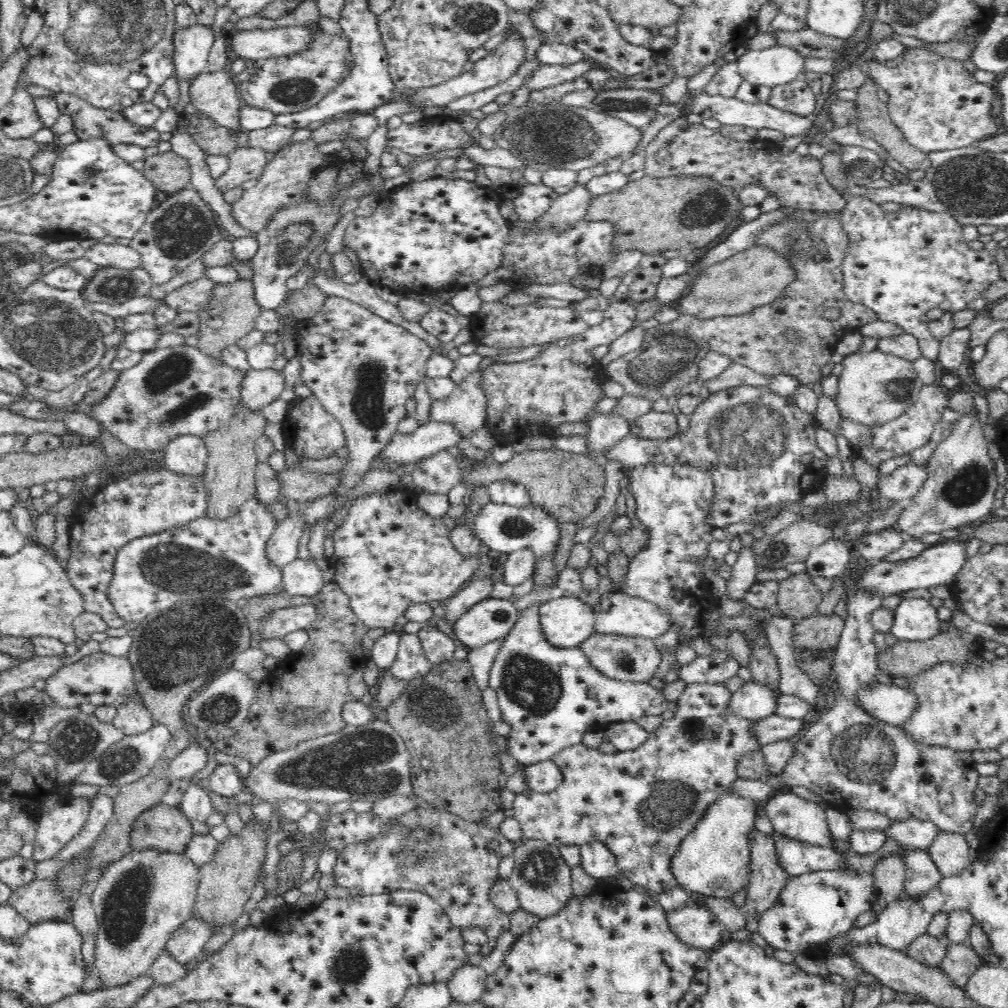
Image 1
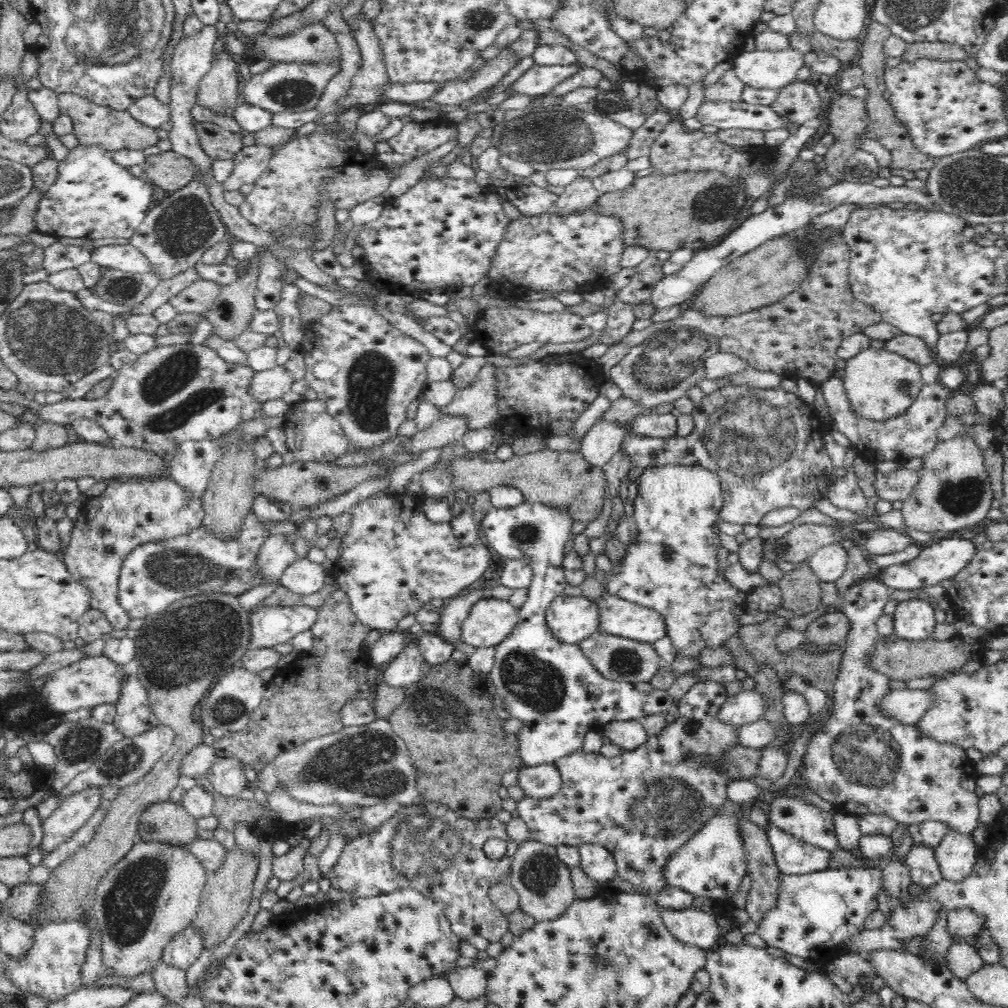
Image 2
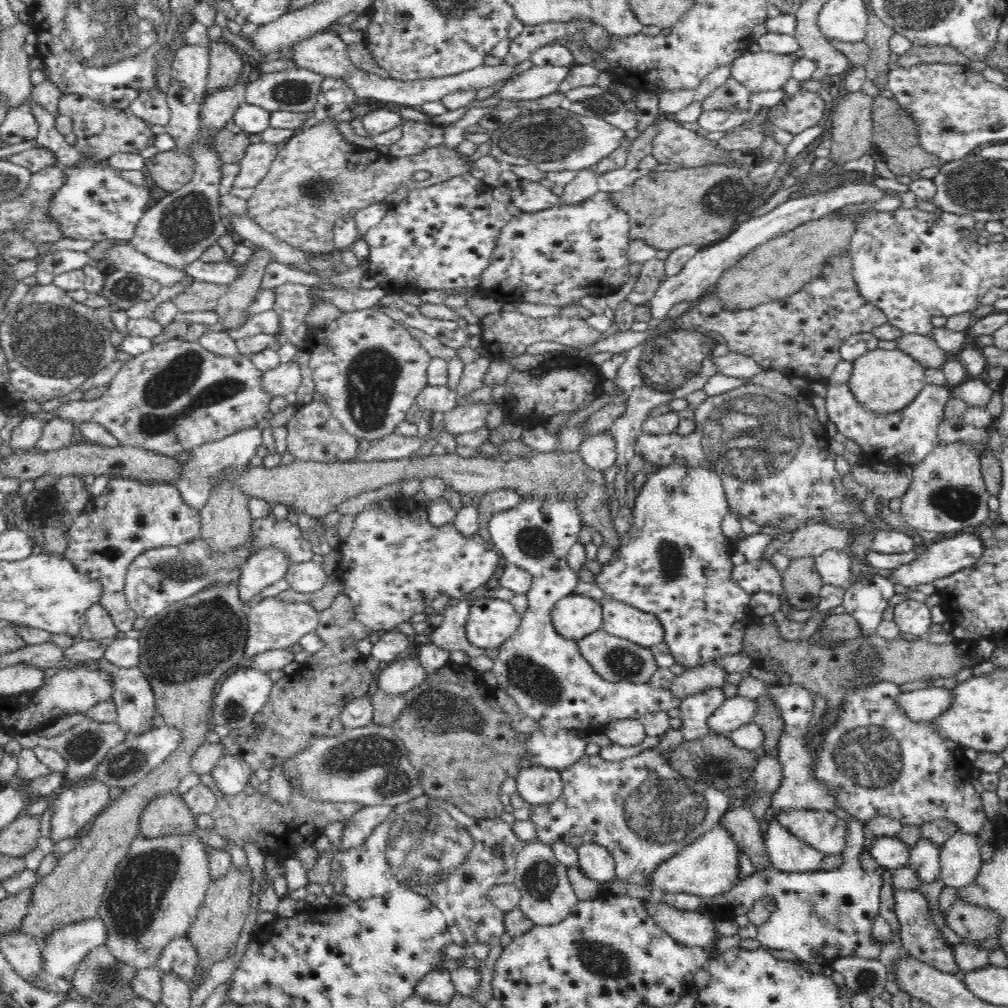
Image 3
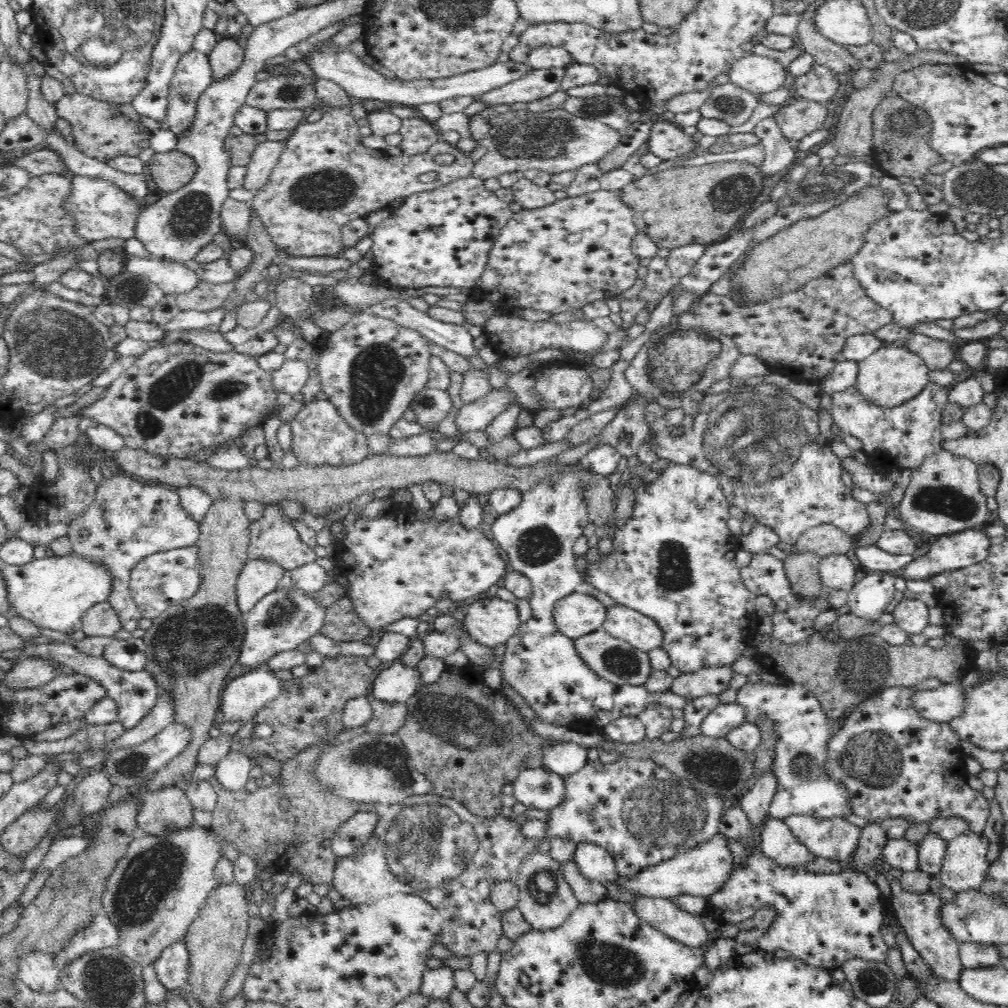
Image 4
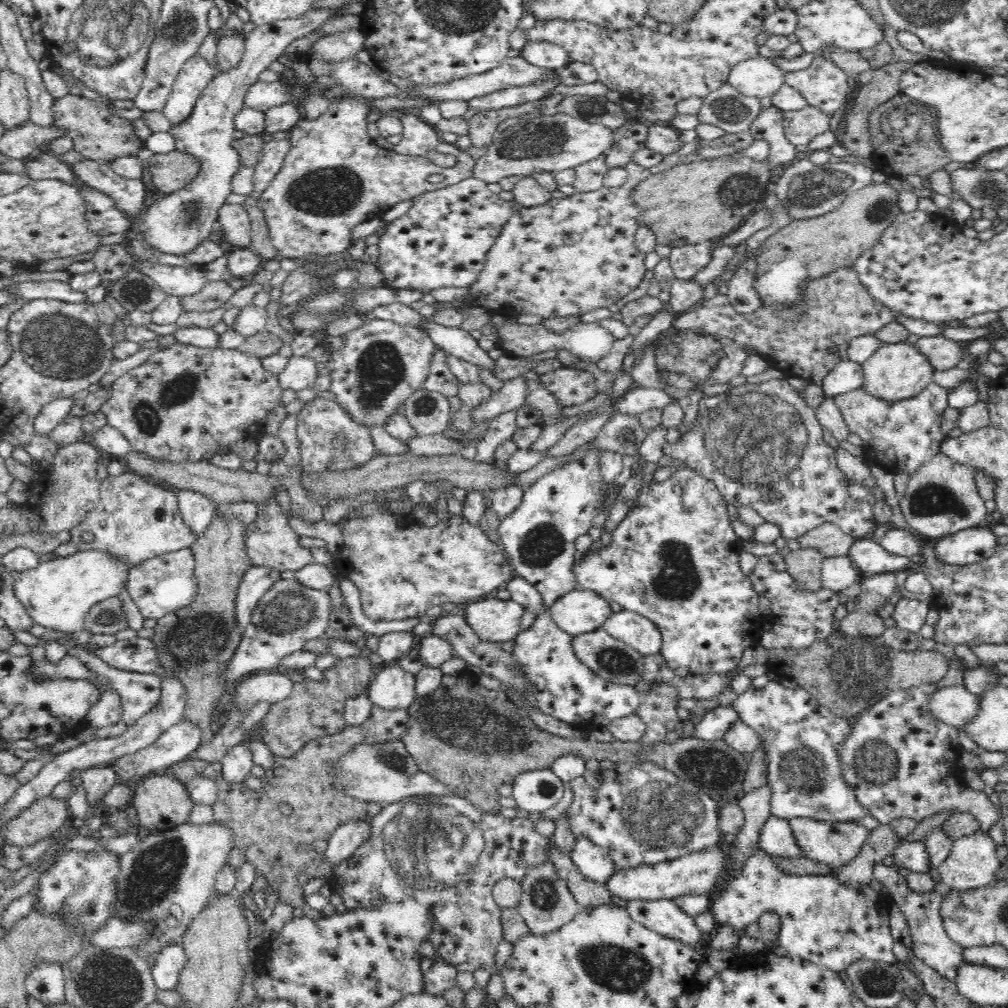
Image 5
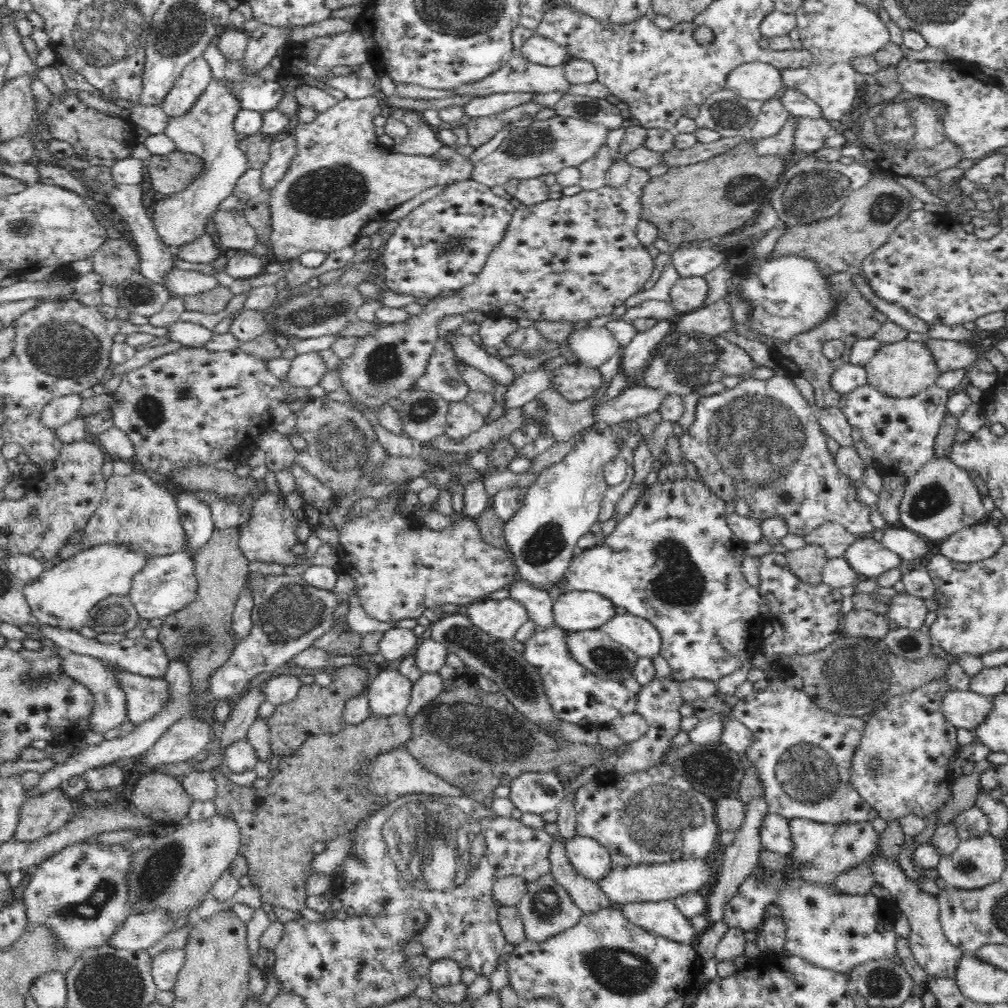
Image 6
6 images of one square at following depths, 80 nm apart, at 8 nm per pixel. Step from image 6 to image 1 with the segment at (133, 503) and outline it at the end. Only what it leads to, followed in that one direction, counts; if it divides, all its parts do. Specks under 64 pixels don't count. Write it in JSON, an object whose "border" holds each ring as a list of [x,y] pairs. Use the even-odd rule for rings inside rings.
{"border":[[[154,464],[147,468],[125,473],[121,480],[107,483],[99,487],[97,493],[85,498],[74,510],[74,539],[70,541],[70,558],[64,568],[72,583],[73,589],[84,599],[84,610],[99,614],[108,627],[120,628],[126,622],[120,620],[112,603],[108,600],[107,586],[111,579],[111,566],[117,550],[129,540],[143,534],[155,533],[164,527],[179,527],[190,519],[204,515],[207,512],[209,500],[208,487],[204,483],[204,475],[180,475],[166,466],[156,468]]]}

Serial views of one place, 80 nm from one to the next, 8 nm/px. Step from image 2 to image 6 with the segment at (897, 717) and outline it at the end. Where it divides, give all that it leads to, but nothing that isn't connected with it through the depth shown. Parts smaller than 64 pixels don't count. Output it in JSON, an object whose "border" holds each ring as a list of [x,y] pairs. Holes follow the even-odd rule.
{"border":[[[950,690],[940,704],[940,715],[957,729],[974,731],[984,722],[992,710],[992,698],[975,694],[970,690]]]}

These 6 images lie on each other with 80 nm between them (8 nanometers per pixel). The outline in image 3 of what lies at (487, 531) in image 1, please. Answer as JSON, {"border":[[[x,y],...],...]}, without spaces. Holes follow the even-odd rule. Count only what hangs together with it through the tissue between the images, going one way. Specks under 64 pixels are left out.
{"border":[[[524,498],[511,509],[495,511],[487,525],[491,544],[500,556],[532,574],[526,594],[527,609],[512,636],[498,647],[492,669],[498,682],[496,689],[504,690],[516,702],[518,712],[538,724],[538,730],[527,735],[525,742],[530,765],[562,772],[585,754],[586,740],[578,738],[576,732],[594,734],[616,720],[639,720],[649,713],[679,708],[681,700],[670,690],[655,688],[649,682],[608,682],[584,658],[577,641],[565,640],[553,629],[549,617],[552,607],[564,596],[573,594],[579,581],[566,560],[582,528],[575,504]]]}

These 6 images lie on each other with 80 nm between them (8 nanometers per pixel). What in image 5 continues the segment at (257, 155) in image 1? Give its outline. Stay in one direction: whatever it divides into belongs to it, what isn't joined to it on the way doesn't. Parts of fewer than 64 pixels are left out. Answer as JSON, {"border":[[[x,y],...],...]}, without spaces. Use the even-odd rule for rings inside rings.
{"border":[[[289,139],[272,140],[262,145],[260,158],[253,166],[253,190],[258,190],[258,192],[266,190],[269,182],[272,182],[272,179],[279,171],[288,149]]]}

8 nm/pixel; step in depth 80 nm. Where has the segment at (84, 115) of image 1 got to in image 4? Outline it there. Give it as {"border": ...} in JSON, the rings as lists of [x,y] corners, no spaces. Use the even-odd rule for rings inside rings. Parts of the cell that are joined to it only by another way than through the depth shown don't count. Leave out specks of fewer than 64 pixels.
{"border":[[[65,93],[57,100],[55,107],[59,118],[72,123],[75,147],[96,160],[107,161],[118,155],[139,156],[143,150],[150,147],[152,132],[144,132],[144,125],[129,120],[116,104],[96,100],[85,94]]]}

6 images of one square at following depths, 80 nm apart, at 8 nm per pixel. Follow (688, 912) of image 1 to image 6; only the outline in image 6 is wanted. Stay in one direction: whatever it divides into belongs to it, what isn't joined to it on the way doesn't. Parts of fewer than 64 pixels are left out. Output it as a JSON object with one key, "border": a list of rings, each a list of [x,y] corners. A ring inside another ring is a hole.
{"border":[[[672,900],[627,902],[622,910],[630,922],[673,941],[689,943],[696,938],[698,931]]]}

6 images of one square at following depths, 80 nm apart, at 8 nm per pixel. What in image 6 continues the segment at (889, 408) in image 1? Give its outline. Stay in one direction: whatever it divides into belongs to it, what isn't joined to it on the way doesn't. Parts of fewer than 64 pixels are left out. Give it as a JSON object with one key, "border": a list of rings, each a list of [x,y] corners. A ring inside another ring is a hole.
{"border":[[[907,339],[893,344],[882,344],[877,354],[866,364],[865,371],[867,384],[892,398],[910,398],[934,385],[940,374],[932,355],[924,347],[924,342],[911,342]]]}

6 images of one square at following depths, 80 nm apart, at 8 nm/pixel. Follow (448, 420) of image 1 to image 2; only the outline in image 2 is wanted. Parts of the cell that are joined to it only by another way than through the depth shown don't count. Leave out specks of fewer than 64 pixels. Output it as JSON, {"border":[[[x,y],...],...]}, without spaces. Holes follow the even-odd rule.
{"border":[[[486,364],[471,383],[457,389],[454,398],[439,408],[439,416],[457,416],[465,420],[467,430],[480,430],[494,424],[497,418],[493,372],[496,367]]]}

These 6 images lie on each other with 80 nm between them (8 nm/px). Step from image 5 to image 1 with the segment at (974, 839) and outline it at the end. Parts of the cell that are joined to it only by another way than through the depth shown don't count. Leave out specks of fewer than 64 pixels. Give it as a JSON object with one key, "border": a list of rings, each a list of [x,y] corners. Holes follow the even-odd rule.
{"border":[[[940,831],[927,851],[943,877],[956,876],[971,864],[969,846],[964,835]]]}

